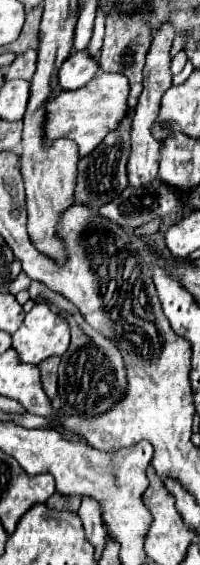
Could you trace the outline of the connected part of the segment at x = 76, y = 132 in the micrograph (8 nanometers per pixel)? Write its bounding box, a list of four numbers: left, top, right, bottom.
[44,73,130,157]

